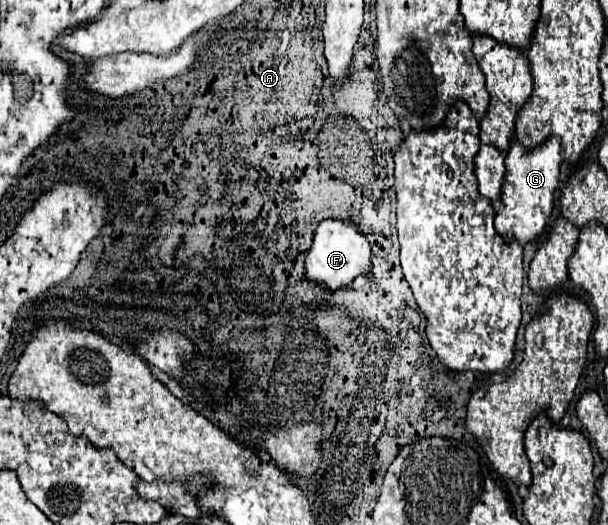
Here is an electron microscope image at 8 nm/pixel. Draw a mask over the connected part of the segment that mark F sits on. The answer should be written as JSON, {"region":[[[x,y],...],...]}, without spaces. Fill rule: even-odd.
{"region":[[[324,220],[318,224],[312,248],[306,254],[306,278],[324,292],[336,292],[348,286],[356,276],[372,276],[370,244],[360,234],[360,230],[344,220]]]}

